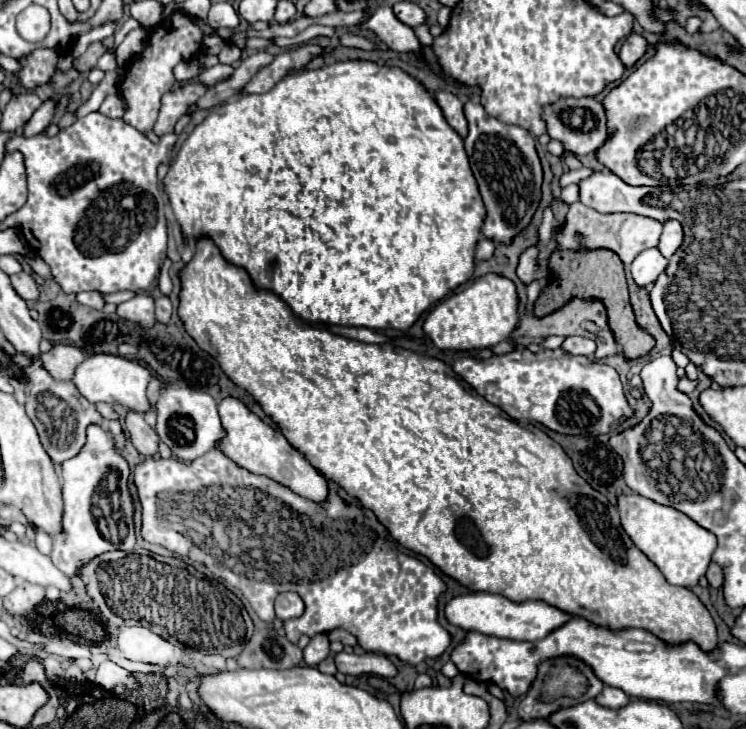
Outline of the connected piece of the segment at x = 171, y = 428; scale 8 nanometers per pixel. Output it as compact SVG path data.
M161 380L161 396L155 408L157 408L155 432L159 440L165 442L173 450L173 456L181 460L195 460L203 456L205 452L215 448L215 442L219 438L223 438L217 404L205 392L197 392L191 388L179 388L171 380Z

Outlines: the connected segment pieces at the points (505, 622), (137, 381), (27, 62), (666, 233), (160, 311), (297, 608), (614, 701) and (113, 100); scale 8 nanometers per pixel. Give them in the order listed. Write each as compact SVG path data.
M475 592L475 594L463 594L463 596L451 598L445 604L445 618L453 626L459 626L463 630L475 630L485 636L511 638L511 640L541 640L543 636L547 636L547 632L565 624L571 616L545 602L527 600L527 602L517 604L517 602L503 598L501 594Z
M93 354L93 356L87 356L75 368L73 384L89 402L123 404L129 410L145 412L149 408L149 402L145 396L149 378L151 378L151 372L135 360L127 360L123 356L113 356L113 354Z
M37 48L31 54L19 58L21 68L15 72L19 84L25 90L33 90L41 84L47 84L57 72L57 48Z
M667 220L663 224L663 234L661 234L661 240L659 240L659 252L665 256L665 258L671 258L675 254L675 250L681 246L683 242L683 228L677 220Z
M159 296L155 300L155 316L161 324L169 324L171 322L171 314L173 314L173 304L167 296Z
M283 592L275 600L275 614L283 622L301 616L303 610L305 610L305 604L303 604L301 596L295 594L295 592Z
M605 686L597 696L595 696L595 702L601 704L601 706L607 706L607 708L621 708L629 702L629 696L619 690L619 688L611 688L611 686Z
M111 94L103 100L101 108L99 108L101 114L109 116L109 118L121 118L125 114L125 106L123 106L123 100L119 94Z

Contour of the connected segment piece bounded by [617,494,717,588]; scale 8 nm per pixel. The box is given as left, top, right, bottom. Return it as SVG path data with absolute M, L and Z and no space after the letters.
M619 494L617 510L621 514L623 530L629 534L633 544L663 572L667 582L685 588L699 582L711 562L711 554L717 548L717 538L709 530L697 526L683 512L657 504L639 494Z

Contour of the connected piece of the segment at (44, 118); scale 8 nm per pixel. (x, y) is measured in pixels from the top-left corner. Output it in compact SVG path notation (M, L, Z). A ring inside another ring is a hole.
M45 100L37 110L35 114L23 124L23 136L29 138L29 136L35 136L35 134L41 134L53 120L55 116L55 110L57 110L57 102L55 100Z

